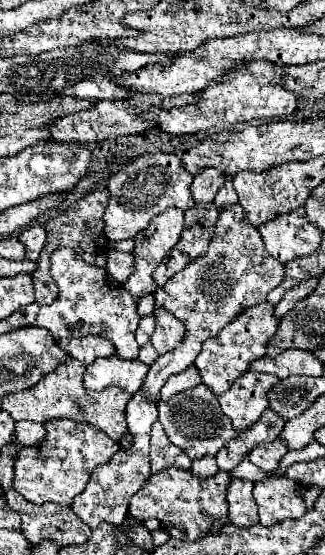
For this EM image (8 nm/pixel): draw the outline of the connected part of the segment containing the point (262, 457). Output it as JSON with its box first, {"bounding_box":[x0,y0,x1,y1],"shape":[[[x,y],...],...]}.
{"bounding_box":[246,436,286,472],"shape":[[[278,436],[274,442],[268,442],[268,444],[262,444],[262,446],[256,446],[254,450],[250,450],[250,454],[246,454],[246,458],[256,464],[258,468],[266,470],[266,472],[272,472],[278,468],[282,456],[286,454],[286,446],[282,446],[282,436]]]}

